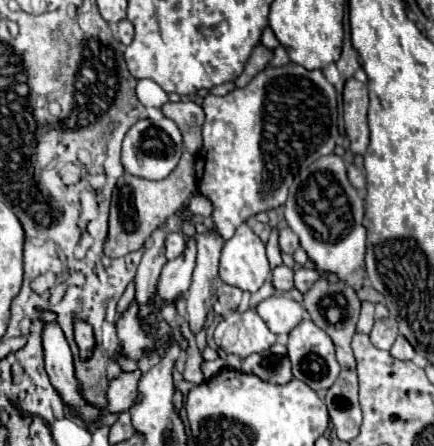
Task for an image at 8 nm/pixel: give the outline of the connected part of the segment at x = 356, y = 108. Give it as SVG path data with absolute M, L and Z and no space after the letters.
M348 78L344 86L344 122L346 136L350 138L350 150L364 154L370 142L370 130L366 122L368 112L368 88L356 78Z

